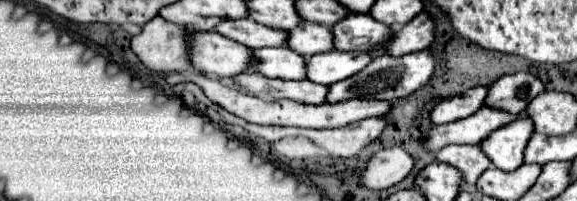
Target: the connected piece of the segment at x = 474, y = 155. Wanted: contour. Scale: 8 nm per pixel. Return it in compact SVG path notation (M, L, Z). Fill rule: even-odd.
M446 145L436 153L436 159L458 167L468 185L474 185L480 173L486 171L492 163L478 145Z

